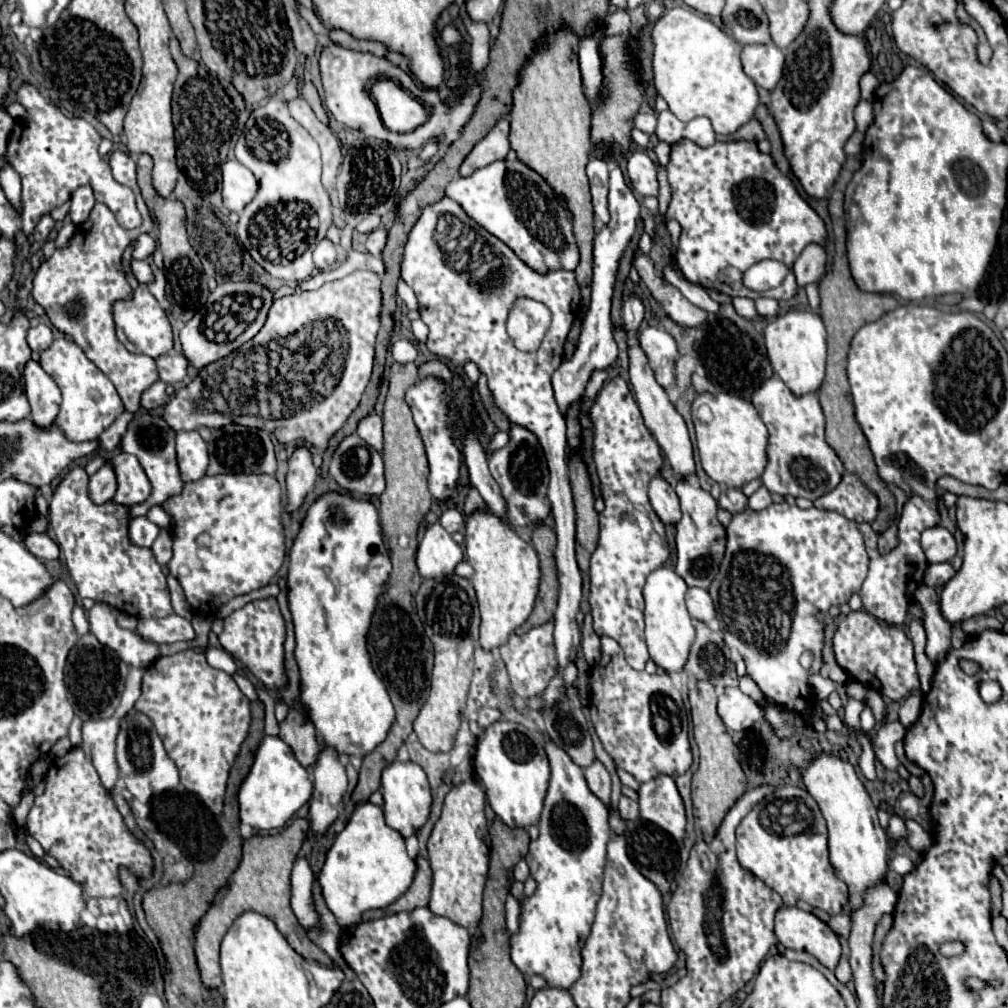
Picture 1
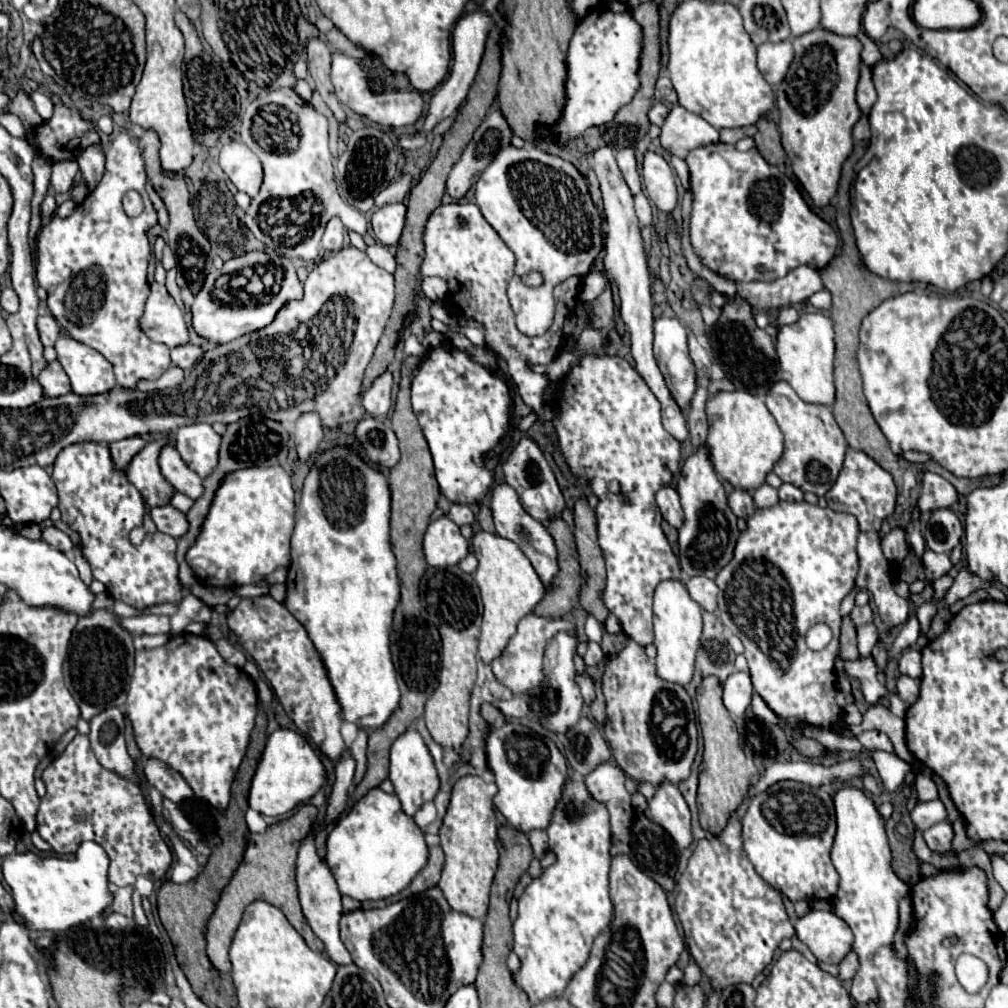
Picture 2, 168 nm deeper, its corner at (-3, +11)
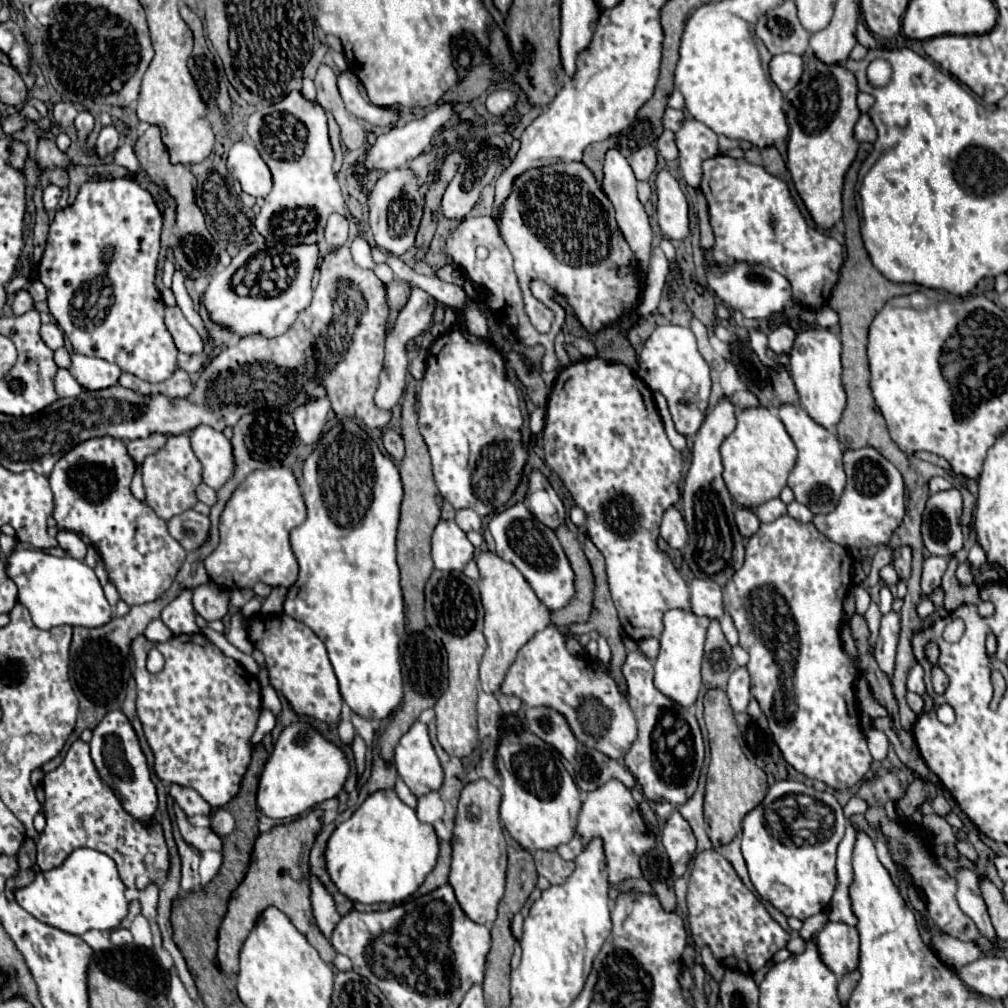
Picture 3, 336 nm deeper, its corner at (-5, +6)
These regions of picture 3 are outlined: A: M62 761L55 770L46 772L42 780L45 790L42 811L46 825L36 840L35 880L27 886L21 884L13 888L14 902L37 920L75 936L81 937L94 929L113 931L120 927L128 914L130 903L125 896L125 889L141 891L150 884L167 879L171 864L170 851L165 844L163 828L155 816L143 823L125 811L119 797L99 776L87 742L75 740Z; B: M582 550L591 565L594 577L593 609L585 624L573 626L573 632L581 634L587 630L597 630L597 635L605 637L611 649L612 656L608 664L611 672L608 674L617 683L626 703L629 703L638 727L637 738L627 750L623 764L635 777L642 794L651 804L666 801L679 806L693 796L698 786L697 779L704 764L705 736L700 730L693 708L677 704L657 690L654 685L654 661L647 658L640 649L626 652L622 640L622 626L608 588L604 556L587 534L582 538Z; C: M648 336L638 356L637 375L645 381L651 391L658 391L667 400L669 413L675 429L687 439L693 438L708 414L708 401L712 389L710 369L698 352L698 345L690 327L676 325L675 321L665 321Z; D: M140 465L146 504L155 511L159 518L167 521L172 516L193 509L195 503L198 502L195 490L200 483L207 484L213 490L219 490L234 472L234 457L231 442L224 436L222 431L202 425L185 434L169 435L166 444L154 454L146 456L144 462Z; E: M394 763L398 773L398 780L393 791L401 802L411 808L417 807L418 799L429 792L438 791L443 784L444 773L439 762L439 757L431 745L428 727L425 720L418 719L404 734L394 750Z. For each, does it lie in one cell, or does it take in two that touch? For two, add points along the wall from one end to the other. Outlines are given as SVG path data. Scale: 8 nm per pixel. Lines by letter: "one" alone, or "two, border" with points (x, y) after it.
A: two, border (36, 870), (59, 865), (77, 847), (92, 847), (113, 861), (119, 879), (126, 887)
B: two, border (626, 652), (624, 662), (621, 665), (622, 685), (625, 688), (624, 695)
C: one
D: two, border (188, 433), (190, 448), (201, 465), (202, 482)
E: two, border (398, 777), (408, 788), (418, 798)

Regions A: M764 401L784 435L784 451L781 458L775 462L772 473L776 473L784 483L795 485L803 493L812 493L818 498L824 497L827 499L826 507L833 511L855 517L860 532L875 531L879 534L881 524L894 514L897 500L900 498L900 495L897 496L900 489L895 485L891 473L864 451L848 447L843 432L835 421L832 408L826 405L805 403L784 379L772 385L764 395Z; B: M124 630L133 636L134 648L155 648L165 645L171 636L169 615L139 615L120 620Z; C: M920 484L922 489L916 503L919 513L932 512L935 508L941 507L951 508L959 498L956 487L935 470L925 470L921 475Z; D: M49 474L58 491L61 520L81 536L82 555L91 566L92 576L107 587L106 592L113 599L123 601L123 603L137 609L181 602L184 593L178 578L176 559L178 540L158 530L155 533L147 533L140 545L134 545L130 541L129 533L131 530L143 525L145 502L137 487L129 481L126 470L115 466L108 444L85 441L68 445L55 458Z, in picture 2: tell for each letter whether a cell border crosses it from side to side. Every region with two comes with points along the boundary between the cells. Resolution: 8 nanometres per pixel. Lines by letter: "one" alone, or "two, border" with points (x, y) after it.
A: two, border (848, 447), (838, 475), (824, 496)
B: two, border (170, 634), (143, 633), (133, 636)
C: one
D: one

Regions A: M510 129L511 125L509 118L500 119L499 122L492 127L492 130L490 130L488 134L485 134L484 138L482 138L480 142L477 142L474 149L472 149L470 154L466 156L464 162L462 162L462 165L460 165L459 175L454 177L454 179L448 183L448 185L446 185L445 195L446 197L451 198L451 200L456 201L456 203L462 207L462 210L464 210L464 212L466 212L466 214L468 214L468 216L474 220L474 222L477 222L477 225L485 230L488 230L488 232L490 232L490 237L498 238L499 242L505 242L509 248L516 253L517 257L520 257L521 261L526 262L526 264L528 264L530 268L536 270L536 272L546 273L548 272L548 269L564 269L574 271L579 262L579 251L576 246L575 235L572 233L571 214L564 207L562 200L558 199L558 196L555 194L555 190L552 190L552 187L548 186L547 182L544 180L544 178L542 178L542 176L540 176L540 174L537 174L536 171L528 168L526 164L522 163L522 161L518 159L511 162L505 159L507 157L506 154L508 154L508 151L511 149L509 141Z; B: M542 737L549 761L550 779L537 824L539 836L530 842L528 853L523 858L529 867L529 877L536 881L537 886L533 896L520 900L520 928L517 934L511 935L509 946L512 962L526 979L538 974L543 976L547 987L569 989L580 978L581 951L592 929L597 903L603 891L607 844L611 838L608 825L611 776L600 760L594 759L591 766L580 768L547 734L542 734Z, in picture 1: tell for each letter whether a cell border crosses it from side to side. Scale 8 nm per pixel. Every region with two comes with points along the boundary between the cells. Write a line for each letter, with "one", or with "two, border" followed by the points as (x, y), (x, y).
A: two, border (504, 159), (492, 161), (467, 175), (459, 175)
B: two, border (583, 768), (582, 773), (587, 786), (608, 806)

